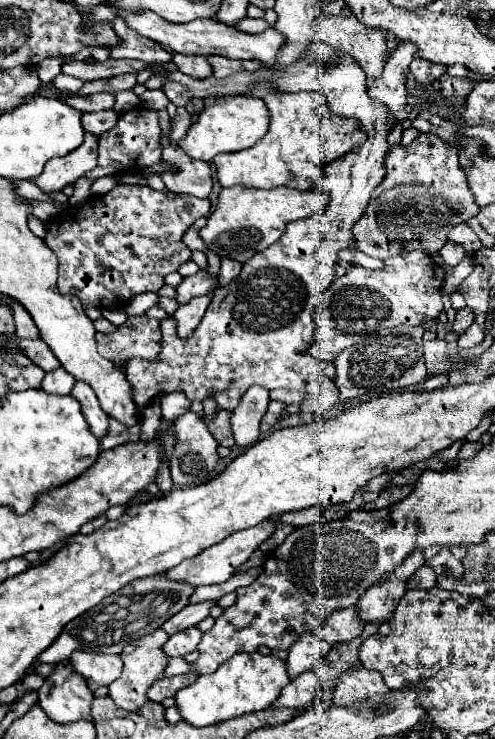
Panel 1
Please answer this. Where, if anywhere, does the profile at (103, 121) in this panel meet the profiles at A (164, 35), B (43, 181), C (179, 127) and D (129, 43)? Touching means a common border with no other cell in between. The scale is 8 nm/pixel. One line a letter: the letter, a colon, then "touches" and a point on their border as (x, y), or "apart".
A: apart
B: touches (92, 133)
C: apart
D: apart

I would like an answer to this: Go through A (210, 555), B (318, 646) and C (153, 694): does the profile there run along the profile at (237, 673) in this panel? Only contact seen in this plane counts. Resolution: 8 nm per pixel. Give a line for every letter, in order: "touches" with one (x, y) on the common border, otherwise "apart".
A: apart
B: touches (286, 670)
C: touches (186, 686)

